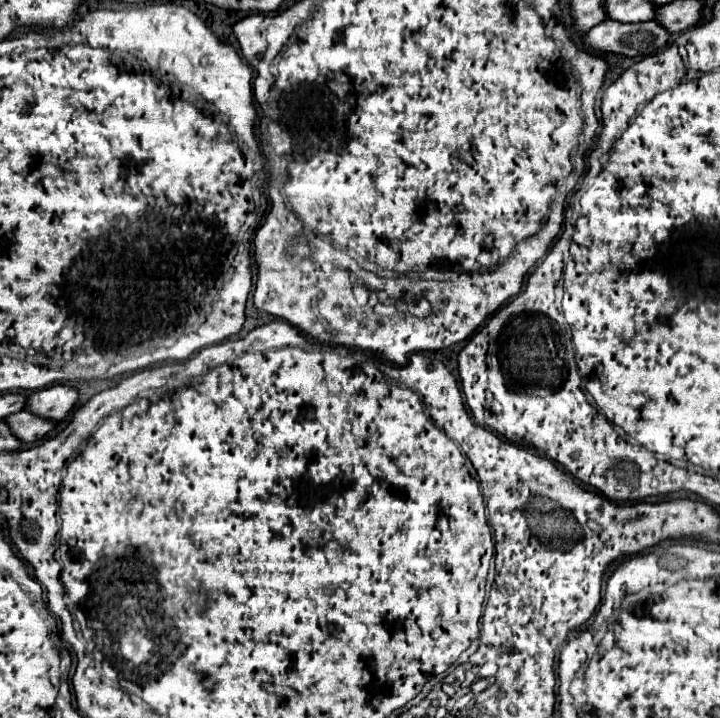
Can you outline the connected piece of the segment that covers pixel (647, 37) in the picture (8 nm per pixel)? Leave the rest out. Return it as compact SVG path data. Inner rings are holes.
M606 20L584 36L584 42L598 52L614 52L630 58L656 54L668 46L668 40L670 32L656 20L638 24Z

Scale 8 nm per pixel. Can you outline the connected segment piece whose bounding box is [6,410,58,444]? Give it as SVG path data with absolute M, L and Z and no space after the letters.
M28 410L12 414L10 418L6 418L6 422L10 422L10 428L14 430L14 434L18 434L18 438L22 438L22 442L26 442L26 444L40 442L58 424L50 418L40 418L38 414L30 414Z

